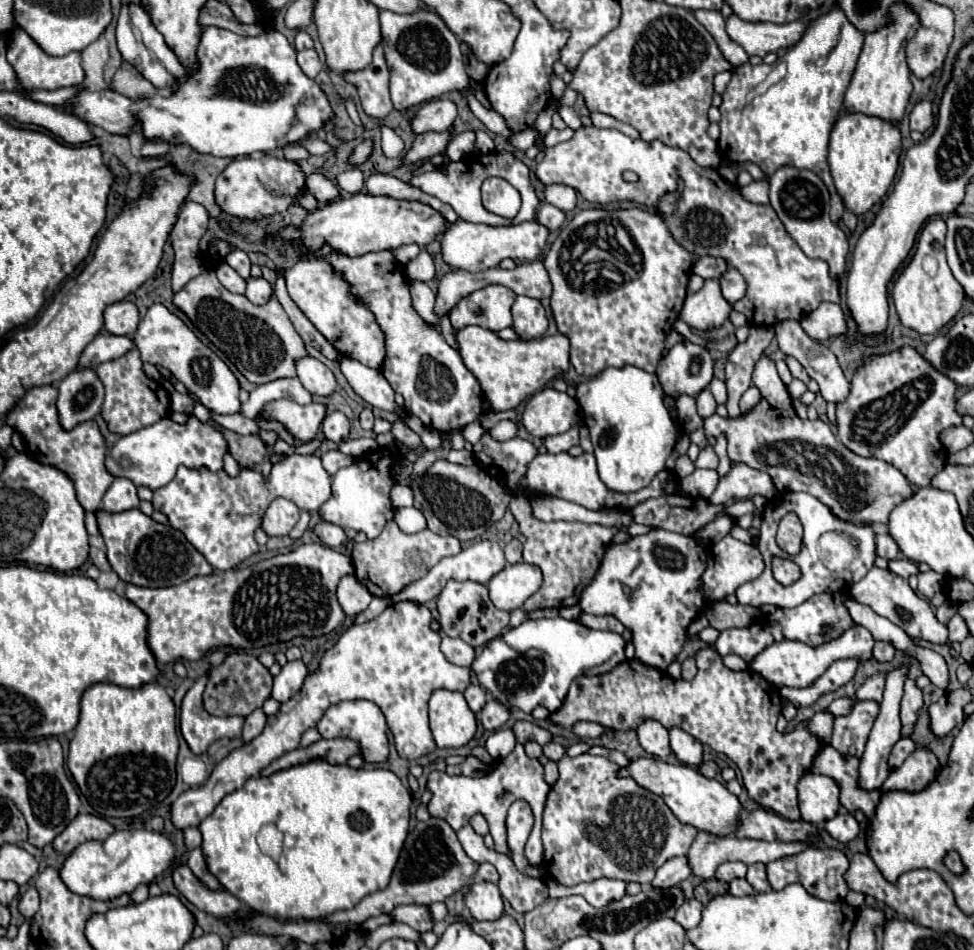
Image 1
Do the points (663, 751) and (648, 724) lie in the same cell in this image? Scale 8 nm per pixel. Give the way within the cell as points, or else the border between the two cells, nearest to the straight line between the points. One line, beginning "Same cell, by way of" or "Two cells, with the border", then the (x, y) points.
Same cell, by way of (657, 750)

